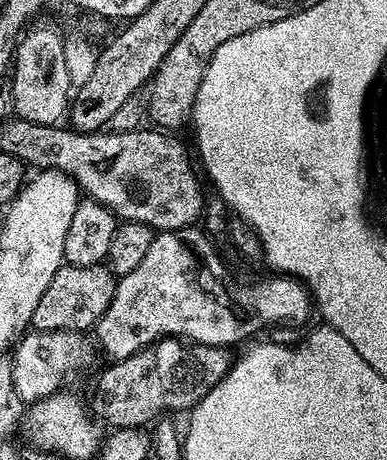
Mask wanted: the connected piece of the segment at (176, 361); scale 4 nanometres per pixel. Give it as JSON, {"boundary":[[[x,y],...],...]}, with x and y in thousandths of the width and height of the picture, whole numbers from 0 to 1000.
{"boundary":[[[421,735],[388,754],[370,757],[349,774],[292,785],[282,793],[287,800],[269,802],[253,817],[253,846],[243,852],[243,887],[238,878],[240,902],[253,909],[274,902],[276,917],[287,922],[282,928],[297,935],[367,930],[406,915],[421,900],[450,900],[439,896],[488,898],[584,820],[584,807],[599,789],[599,774],[592,774],[584,757],[548,757],[535,748],[509,754],[488,757],[481,743],[460,735]]]}

